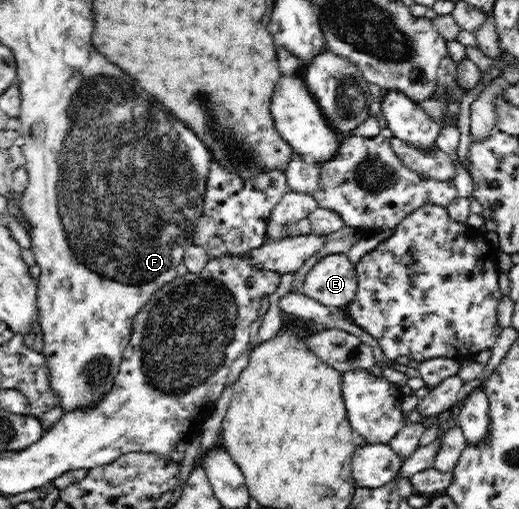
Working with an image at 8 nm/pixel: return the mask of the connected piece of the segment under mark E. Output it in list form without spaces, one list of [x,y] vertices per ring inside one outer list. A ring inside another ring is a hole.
[[[347,253],[329,254],[320,258],[307,272],[302,294],[323,306],[346,308],[356,296],[356,265]]]

